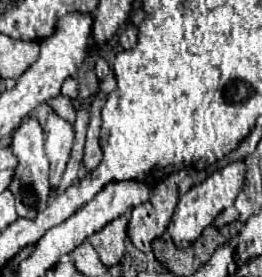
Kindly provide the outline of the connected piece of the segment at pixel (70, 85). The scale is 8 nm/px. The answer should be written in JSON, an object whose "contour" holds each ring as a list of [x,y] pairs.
{"contour":[[[68,77],[68,79],[62,83],[62,95],[72,97],[72,99],[74,99],[74,103],[76,103],[76,105],[80,105],[80,99],[78,99],[78,83],[76,83],[76,79]]]}

